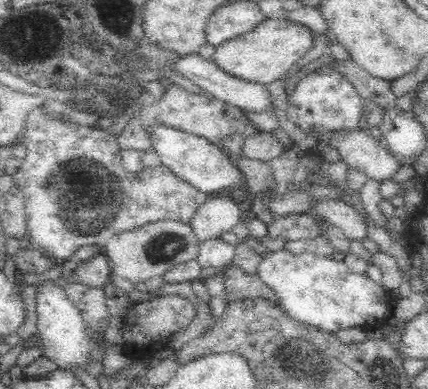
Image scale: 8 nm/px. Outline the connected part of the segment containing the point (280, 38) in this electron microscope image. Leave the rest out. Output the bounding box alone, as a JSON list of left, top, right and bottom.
[213,18,314,86]

